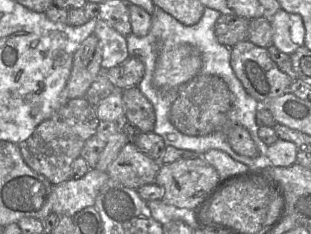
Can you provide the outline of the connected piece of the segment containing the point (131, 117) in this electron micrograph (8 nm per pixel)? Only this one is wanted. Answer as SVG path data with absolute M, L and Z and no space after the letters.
M138 86L124 89L122 98L125 121L139 128L142 133L153 132L156 120L154 108Z

